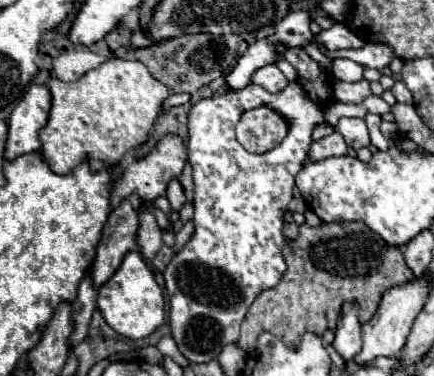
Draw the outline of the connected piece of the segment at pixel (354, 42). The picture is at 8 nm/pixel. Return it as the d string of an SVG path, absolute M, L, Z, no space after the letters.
M336 23L334 27L318 33L316 39L328 51L336 51L336 49L360 49L364 45L364 41L356 33L352 33L344 23Z

